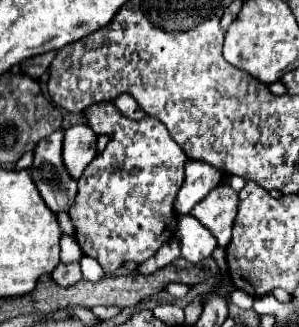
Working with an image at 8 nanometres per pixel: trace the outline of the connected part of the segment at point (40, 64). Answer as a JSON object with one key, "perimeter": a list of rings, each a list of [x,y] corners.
{"perimeter":[[[48,51],[48,53],[36,55],[36,57],[32,57],[32,59],[28,59],[28,61],[22,63],[22,71],[24,71],[26,75],[38,79],[42,73],[46,73],[46,69],[48,69],[48,65],[52,63],[54,55],[56,55],[54,51]]]}

